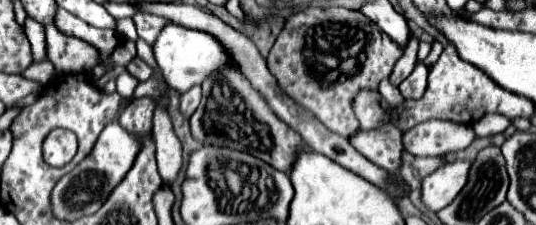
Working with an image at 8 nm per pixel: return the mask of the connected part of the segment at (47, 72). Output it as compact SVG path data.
M44 59L44 61L40 61L40 63L32 63L32 65L22 73L22 77L24 77L24 79L38 81L40 85L48 85L48 83L50 83L50 79L52 79L54 75L56 75L54 65L50 65L50 61L48 61L48 59Z

